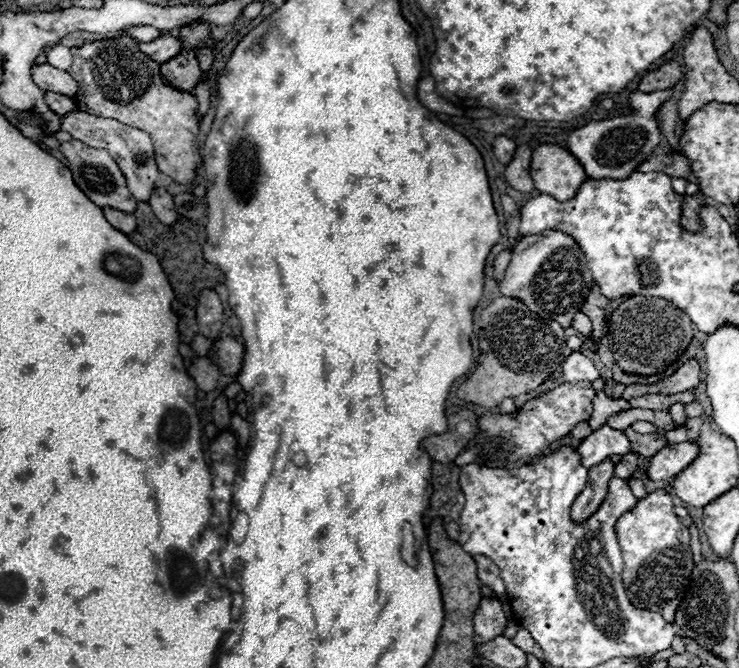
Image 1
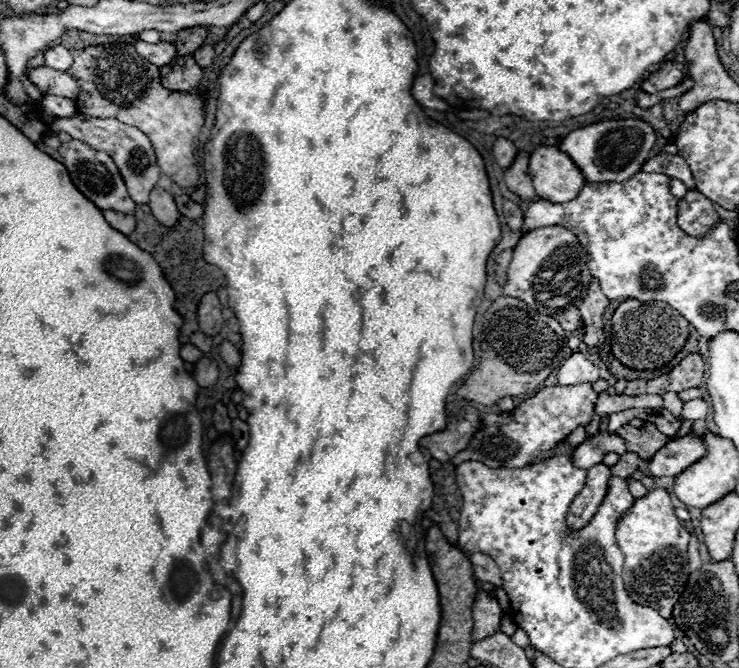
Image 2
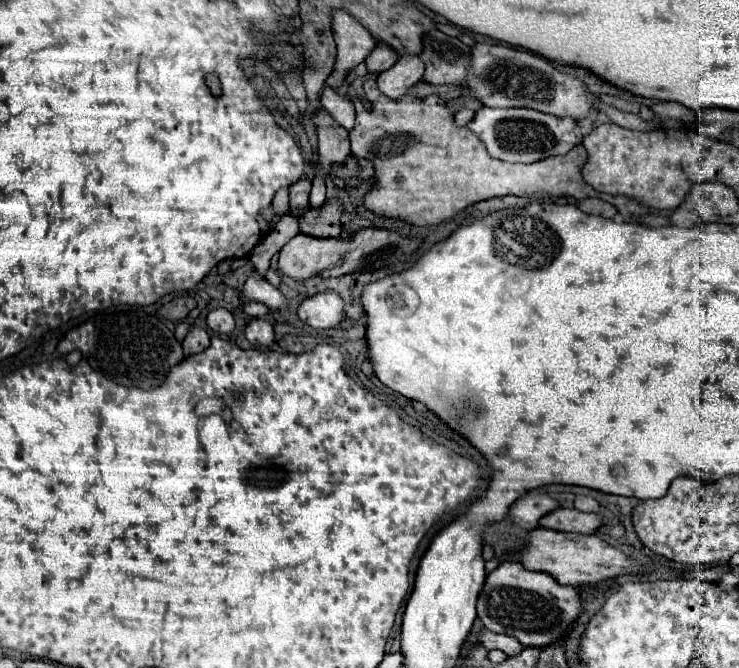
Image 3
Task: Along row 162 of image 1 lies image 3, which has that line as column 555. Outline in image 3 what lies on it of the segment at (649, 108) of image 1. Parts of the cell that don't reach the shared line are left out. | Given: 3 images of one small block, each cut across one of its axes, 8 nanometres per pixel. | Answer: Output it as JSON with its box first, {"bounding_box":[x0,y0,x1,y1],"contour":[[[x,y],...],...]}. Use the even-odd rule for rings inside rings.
{"bounding_box":[476,562,584,648],"contour":[[[502,562],[486,576],[476,608],[484,628],[514,636],[530,648],[544,648],[568,634],[572,628],[570,624],[574,624],[584,612],[584,600],[576,588],[560,586],[550,574],[530,572],[518,562]]]}

